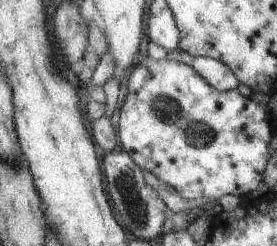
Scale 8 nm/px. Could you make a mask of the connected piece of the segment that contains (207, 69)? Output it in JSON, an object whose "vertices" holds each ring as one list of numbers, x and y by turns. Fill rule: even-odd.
{"vertices":[[195,57,191,66,219,92,237,89,240,80,223,62,211,57]]}

